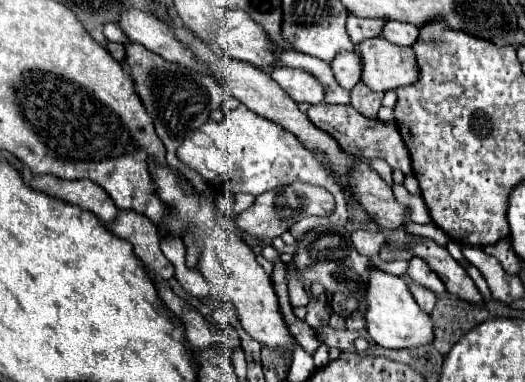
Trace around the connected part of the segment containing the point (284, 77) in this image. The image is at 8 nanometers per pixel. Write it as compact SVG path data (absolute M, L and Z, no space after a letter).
M276 66L270 72L272 80L296 102L308 102L308 104L318 104L322 102L322 84L314 80L306 70L300 68L290 68L290 66Z

